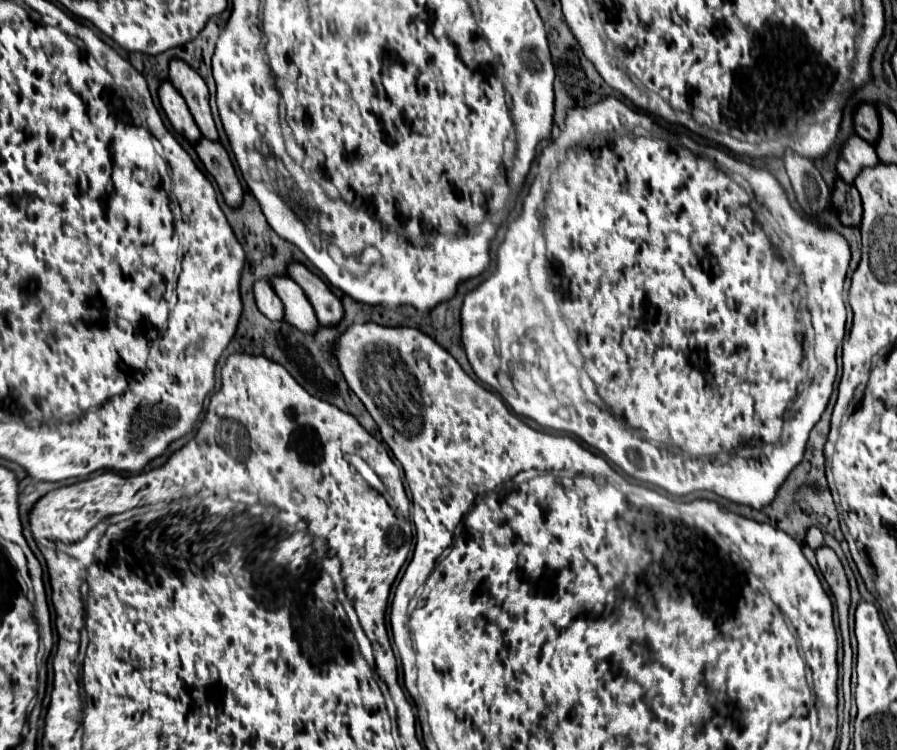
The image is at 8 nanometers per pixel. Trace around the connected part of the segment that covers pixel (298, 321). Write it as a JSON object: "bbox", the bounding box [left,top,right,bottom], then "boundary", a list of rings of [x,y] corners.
{"bbox":[270,275,316,331],"boundary":[[[278,275],[270,281],[272,289],[280,297],[284,305],[284,319],[294,325],[300,331],[312,331],[316,329],[316,317],[312,313],[312,305],[308,305],[308,299],[304,297],[304,291],[300,285],[296,285],[290,277]]]}

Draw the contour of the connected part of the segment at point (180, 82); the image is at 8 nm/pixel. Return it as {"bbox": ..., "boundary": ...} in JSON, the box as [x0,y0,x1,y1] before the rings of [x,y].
{"bbox":[168,59,218,141],"boundary":[[[182,59],[170,61],[168,79],[180,91],[184,101],[188,103],[188,109],[190,109],[202,137],[206,137],[210,141],[218,141],[216,125],[214,125],[212,111],[210,111],[210,105],[208,105],[210,93],[208,93],[208,87],[206,87],[204,79]]]}

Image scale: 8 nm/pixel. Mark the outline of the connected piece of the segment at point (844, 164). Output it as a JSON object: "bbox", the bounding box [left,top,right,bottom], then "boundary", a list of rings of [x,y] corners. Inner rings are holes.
{"bbox":[836,135,878,183],"boundary":[[[850,135],[840,149],[840,157],[836,161],[836,171],[844,181],[854,183],[860,169],[872,167],[876,163],[878,163],[878,157],[876,157],[874,145],[860,139],[858,135]]]}

